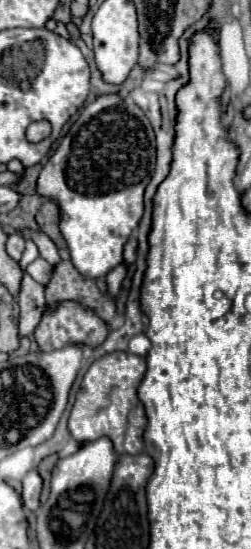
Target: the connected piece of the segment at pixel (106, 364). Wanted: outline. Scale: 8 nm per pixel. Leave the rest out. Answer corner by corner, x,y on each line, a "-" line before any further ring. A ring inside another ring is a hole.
113,352
95,360
83,378
69,416
71,436
77,442
91,442
101,436
109,436
117,454
141,454
147,416
143,404
137,398
137,386
145,370
145,358
129,352

